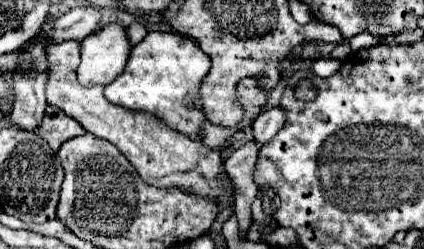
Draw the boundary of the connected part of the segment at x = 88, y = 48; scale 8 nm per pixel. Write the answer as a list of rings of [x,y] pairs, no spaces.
[[[109,24],[103,30],[81,40],[81,64],[77,78],[81,86],[107,86],[123,72],[123,64],[129,58],[127,32],[119,24]]]

